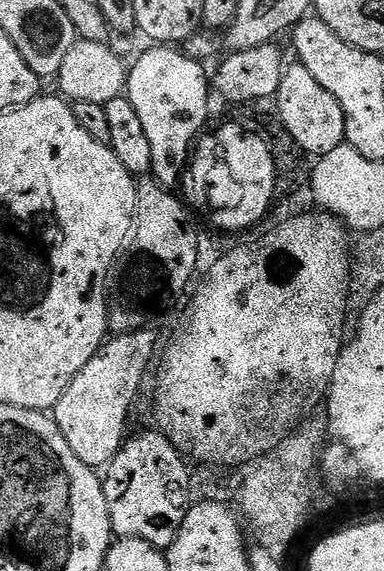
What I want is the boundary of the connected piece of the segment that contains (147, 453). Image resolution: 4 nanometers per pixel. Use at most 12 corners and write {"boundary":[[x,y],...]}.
{"boundary":[[128,436],[101,477],[112,534],[170,549],[184,454]]}

